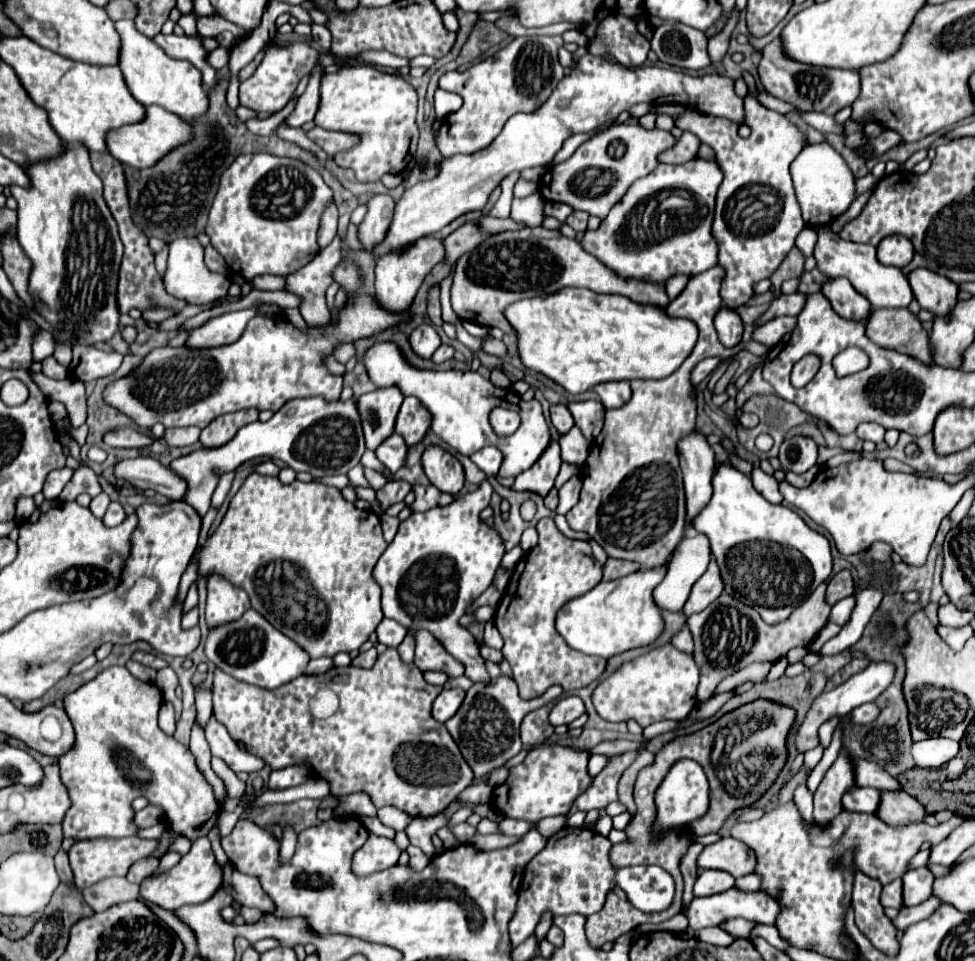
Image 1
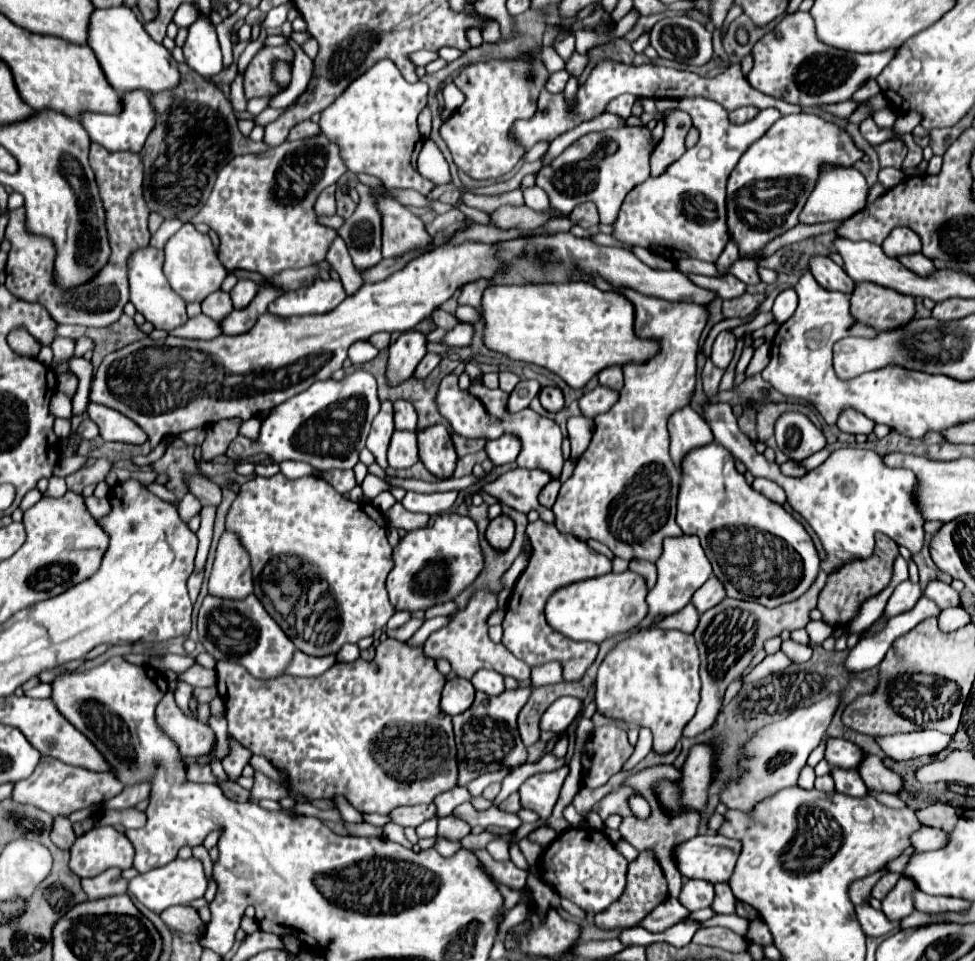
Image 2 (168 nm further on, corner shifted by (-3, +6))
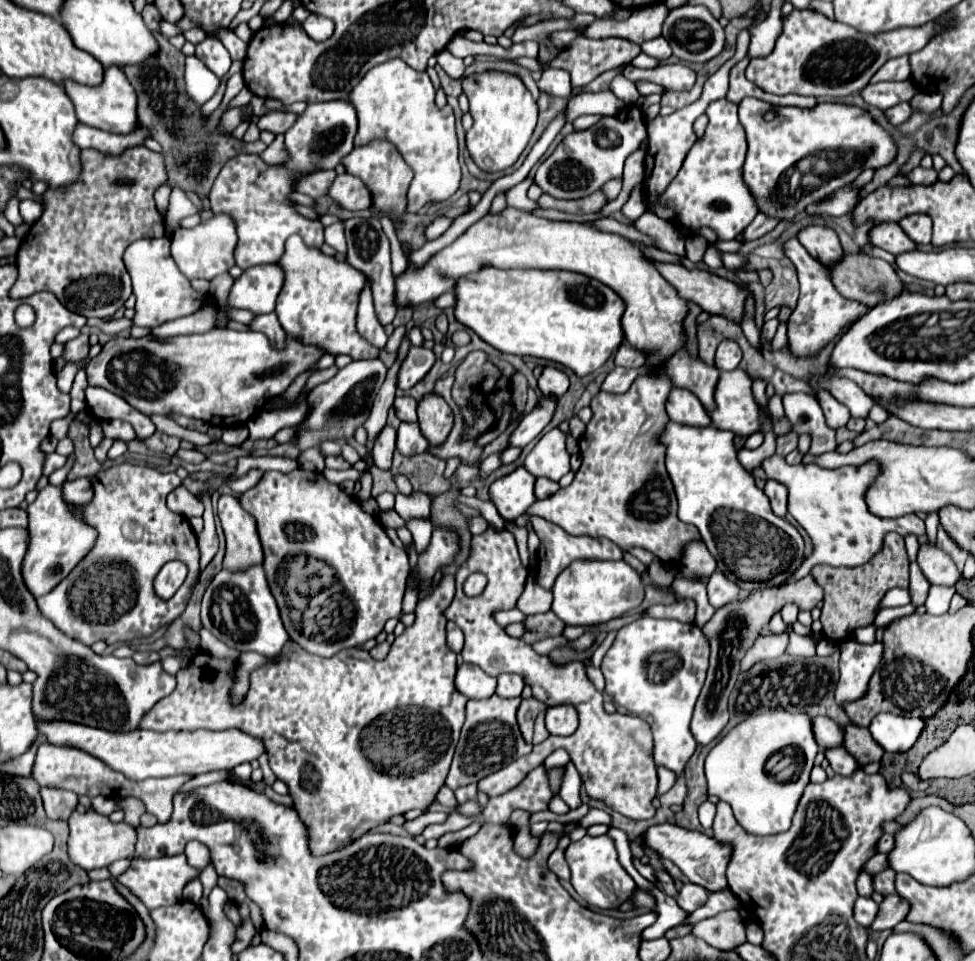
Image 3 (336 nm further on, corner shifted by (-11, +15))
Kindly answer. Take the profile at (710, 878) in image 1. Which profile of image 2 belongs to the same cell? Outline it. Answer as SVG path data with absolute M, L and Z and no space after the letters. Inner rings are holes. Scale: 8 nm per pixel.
M688 879L688 881L684 881L684 887L682 887L682 893L678 899L690 911L710 907L714 901L714 883L704 881L704 879Z

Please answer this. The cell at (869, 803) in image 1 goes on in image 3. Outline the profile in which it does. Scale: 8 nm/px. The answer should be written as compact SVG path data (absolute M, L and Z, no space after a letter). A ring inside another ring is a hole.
M834 746L834 748L826 748L824 750L824 756L826 760L830 762L832 770L836 774L846 774L850 776L856 768L858 768L858 762L854 760L854 756L850 756L842 746Z

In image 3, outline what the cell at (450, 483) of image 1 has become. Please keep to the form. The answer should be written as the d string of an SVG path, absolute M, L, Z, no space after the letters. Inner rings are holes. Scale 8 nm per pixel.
M430 392L418 402L418 424L430 444L440 444L454 426L452 408L440 394Z

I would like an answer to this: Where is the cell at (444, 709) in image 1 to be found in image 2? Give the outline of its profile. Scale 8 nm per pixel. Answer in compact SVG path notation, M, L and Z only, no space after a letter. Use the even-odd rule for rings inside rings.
M462 677L448 679L446 687L442 691L440 709L446 715L458 715L458 713L466 711L474 701L474 691L476 689L468 679L462 679Z

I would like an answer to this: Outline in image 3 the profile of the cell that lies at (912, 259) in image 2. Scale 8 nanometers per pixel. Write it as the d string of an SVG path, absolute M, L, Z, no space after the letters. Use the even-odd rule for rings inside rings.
M882 222L874 224L868 232L868 242L890 254L902 254L916 248L916 244L906 236L906 232L898 226L898 222Z

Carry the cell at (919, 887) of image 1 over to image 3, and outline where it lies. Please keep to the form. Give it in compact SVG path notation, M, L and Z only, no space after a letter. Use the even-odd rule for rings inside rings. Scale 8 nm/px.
M898 894L886 896L880 904L880 910L878 910L874 922L868 926L868 930L878 932L878 930L894 928L898 922L902 922L906 918L906 912L908 912L908 902L906 900L902 900Z

